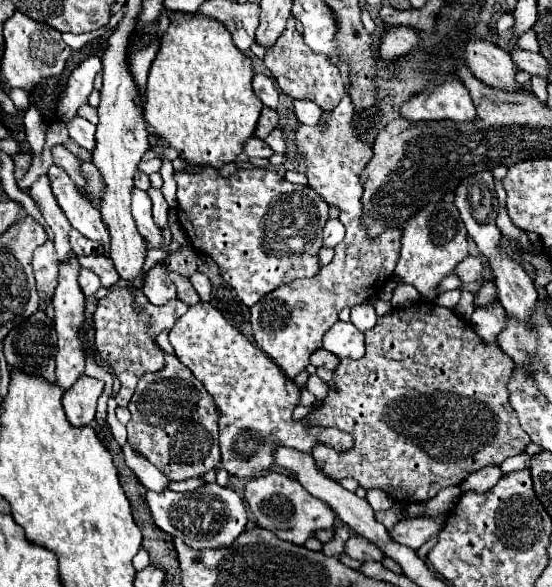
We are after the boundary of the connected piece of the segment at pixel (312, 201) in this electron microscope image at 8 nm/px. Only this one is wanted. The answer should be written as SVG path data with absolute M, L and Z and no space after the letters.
M215 169L175 173L179 223L183 225L193 247L209 255L221 269L223 279L237 291L239 299L251 307L263 295L297 277L313 277L319 271L317 253L321 249L321 231L329 219L329 205L309 185L289 183L271 169L237 169L229 177L221 177Z

